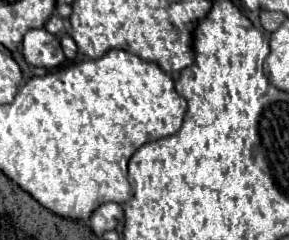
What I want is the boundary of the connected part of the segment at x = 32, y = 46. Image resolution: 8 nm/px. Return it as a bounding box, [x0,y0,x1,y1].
[22,28,66,70]

